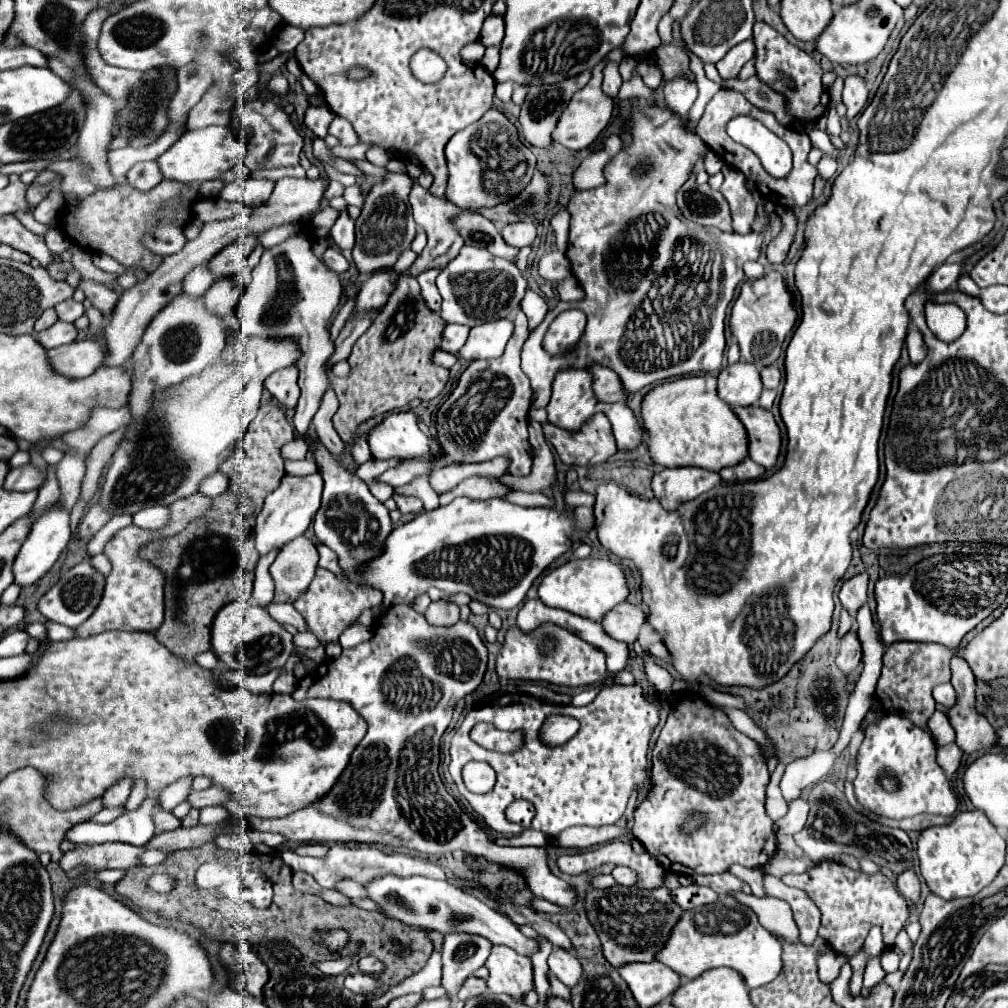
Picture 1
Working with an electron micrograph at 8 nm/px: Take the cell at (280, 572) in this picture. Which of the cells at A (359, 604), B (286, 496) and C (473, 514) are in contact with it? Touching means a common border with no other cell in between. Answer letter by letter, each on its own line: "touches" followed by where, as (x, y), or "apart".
A: touches (307, 587)
B: touches (290, 540)
C: touches (318, 554)

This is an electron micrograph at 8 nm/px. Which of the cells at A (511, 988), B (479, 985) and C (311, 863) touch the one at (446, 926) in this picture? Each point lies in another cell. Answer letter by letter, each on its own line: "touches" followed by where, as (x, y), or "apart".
A: touches (512, 948)
B: apart
C: touches (405, 876)

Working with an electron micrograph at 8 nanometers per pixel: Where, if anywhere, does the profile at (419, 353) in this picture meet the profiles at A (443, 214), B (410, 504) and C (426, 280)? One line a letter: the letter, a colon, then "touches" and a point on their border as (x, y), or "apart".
A: touches (408, 275)
B: apart
C: touches (422, 300)

